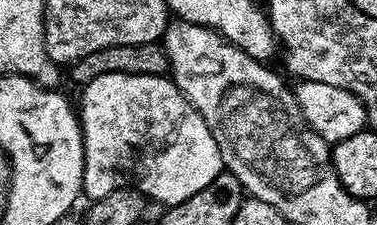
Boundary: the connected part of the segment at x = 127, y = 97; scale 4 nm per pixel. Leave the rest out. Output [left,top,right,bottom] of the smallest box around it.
[80,73,224,207]

